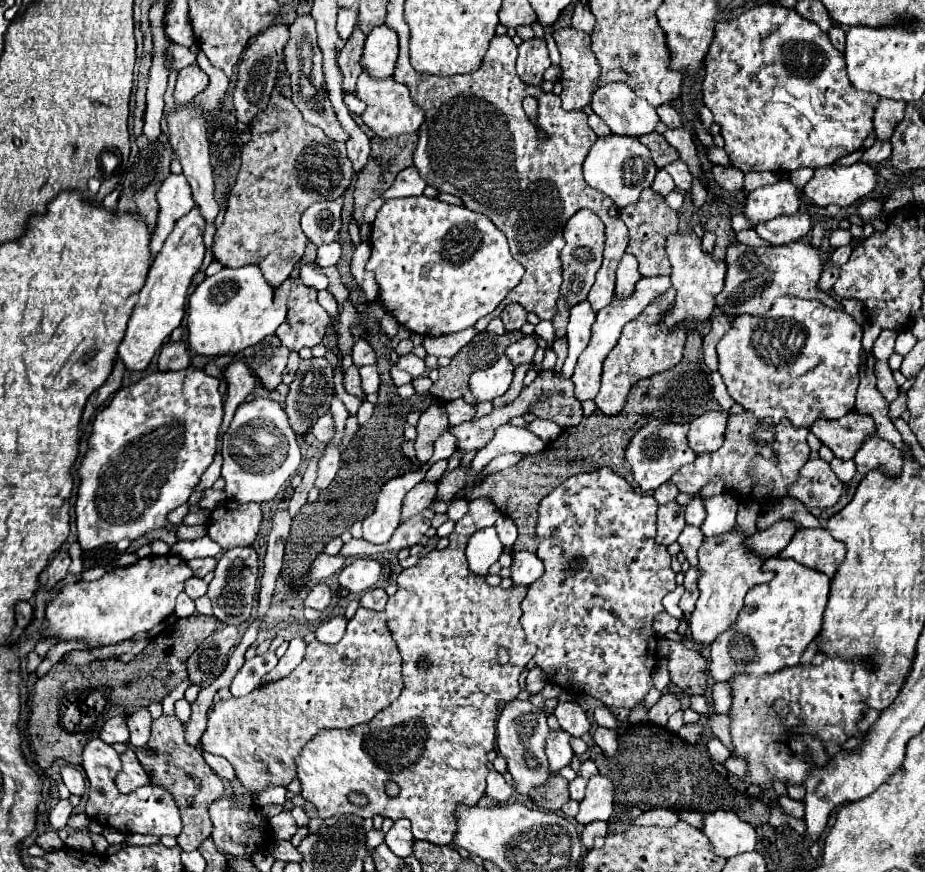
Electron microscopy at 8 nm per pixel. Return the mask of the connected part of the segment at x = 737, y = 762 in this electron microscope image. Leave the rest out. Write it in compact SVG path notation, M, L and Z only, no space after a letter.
M729 756L729 758L725 760L725 768L727 768L731 774L735 774L735 776L739 776L739 778L745 780L747 768L745 768L745 760L743 760L743 758L733 758L733 756Z

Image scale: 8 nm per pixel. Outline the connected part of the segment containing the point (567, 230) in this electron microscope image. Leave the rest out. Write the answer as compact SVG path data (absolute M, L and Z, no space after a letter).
M579 210L575 216L569 218L569 222L563 228L565 248L561 250L561 264L563 264L563 284L559 294L567 300L567 304L573 308L575 304L587 300L587 294L595 282L595 274L601 268L601 254L605 244L605 224L601 218L591 210Z

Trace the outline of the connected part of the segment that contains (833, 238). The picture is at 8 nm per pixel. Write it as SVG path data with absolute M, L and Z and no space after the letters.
M835 230L835 232L829 236L829 246L839 248L839 246L843 246L843 244L849 244L849 240L851 240L849 230Z

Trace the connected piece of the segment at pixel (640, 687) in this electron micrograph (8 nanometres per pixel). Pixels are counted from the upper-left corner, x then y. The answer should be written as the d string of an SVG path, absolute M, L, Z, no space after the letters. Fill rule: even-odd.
M599 468L595 472L585 472L567 478L561 486L557 486L549 496L545 496L539 504L539 524L537 524L537 556L545 564L545 574L535 580L535 584L529 586L529 592L525 600L521 602L521 624L527 634L527 640L537 646L535 654L535 664L549 676L553 684L559 684L565 692L577 692L577 694L589 694L597 700L601 700L605 706L617 706L617 708L633 708L637 702L641 702L647 692L653 688L651 672L657 664L657 634L651 626L655 614L663 610L661 598L675 590L675 572L671 570L671 554L667 552L665 546L655 544L655 512L659 504L651 494L641 492L639 488L631 486L623 476L615 474L611 468Z

